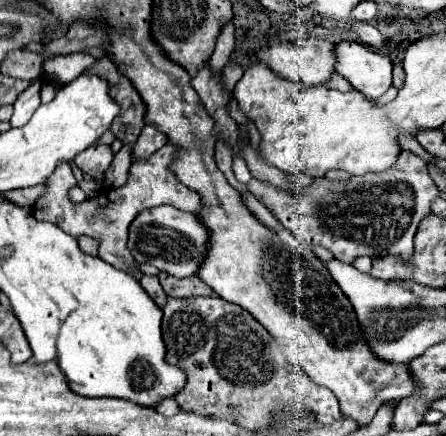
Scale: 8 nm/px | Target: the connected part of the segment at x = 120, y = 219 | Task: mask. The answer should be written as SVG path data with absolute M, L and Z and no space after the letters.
M168 143L162 149L158 149L156 153L152 153L148 159L134 159L126 185L122 185L118 189L108 189L108 195L102 193L102 195L90 197L90 199L84 199L82 203L70 201L70 189L76 185L76 179L74 179L74 173L70 171L70 165L60 165L60 169L56 169L56 173L46 181L46 185L50 185L50 191L36 201L36 205L32 207L32 213L40 221L50 221L50 223L58 225L72 237L90 235L90 237L98 239L100 241L98 257L108 261L116 269L130 273L136 281L140 281L144 277L144 273L138 269L138 263L134 261L132 253L126 247L128 227L134 221L134 217L140 211L152 209L158 205L172 205L180 211L190 211L190 213L198 213L204 209L204 201L200 199L200 193L196 193L194 189L188 189L170 171L170 165L176 159L176 153L180 153L180 149L176 149L176 145L172 145L172 143Z

